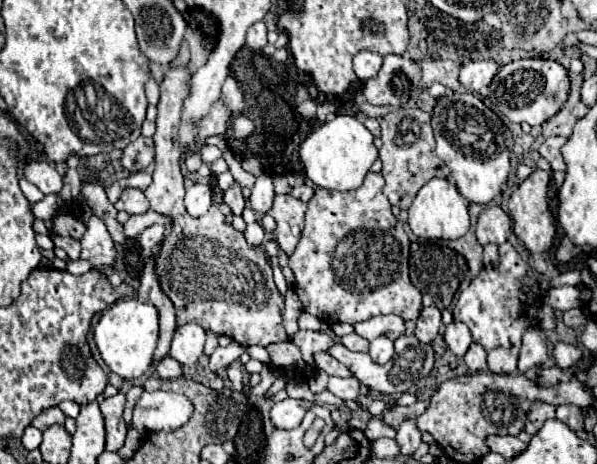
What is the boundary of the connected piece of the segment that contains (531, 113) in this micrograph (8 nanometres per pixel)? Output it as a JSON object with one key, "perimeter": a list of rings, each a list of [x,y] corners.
{"perimeter":[[[539,57],[519,59],[501,67],[499,75],[495,75],[489,89],[491,89],[491,95],[489,95],[491,103],[503,115],[507,115],[515,123],[529,123],[533,127],[551,119],[567,103],[569,75],[567,75],[567,69],[555,61],[543,61]]]}

